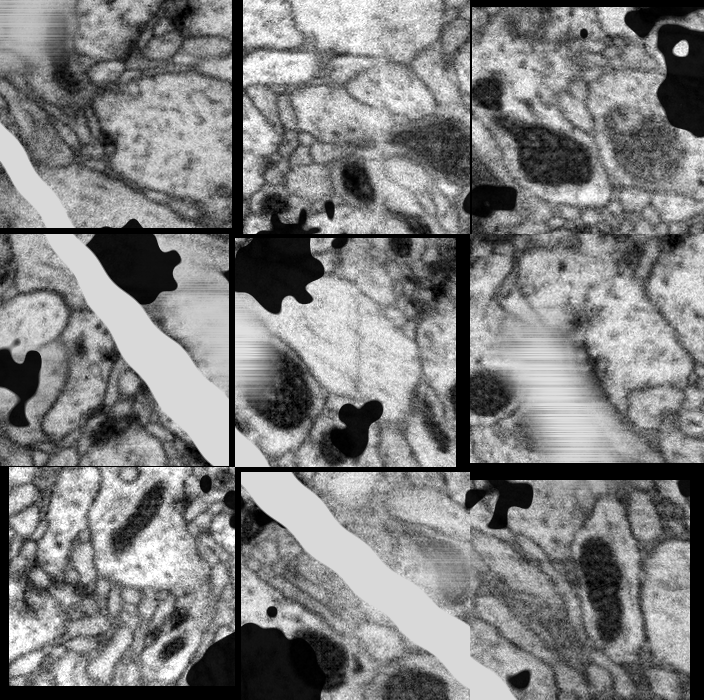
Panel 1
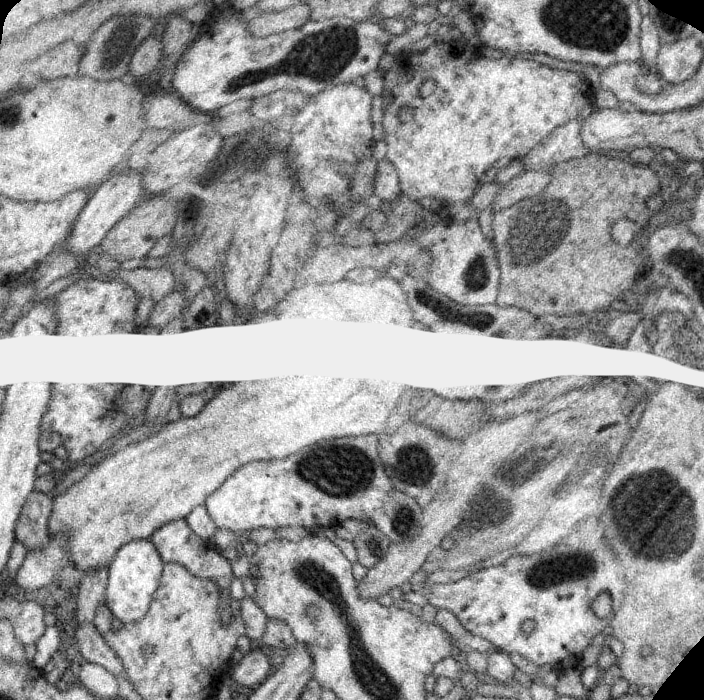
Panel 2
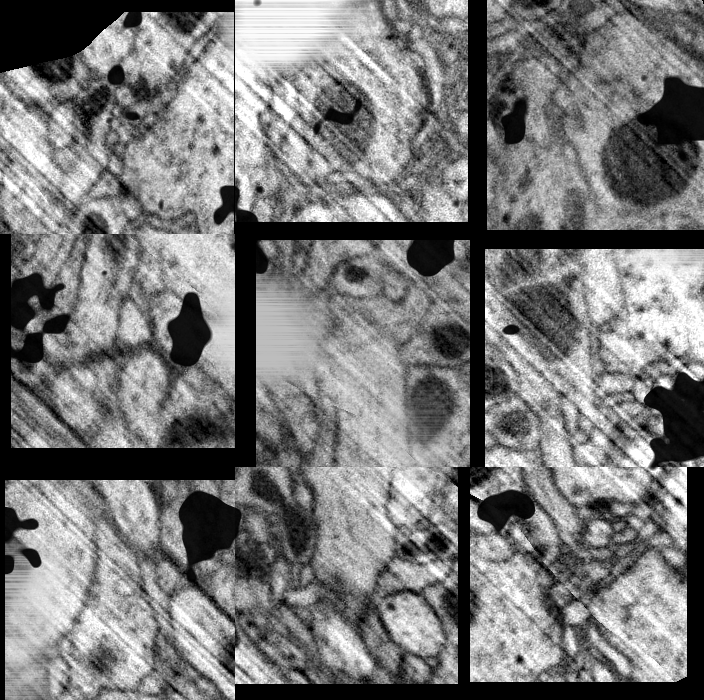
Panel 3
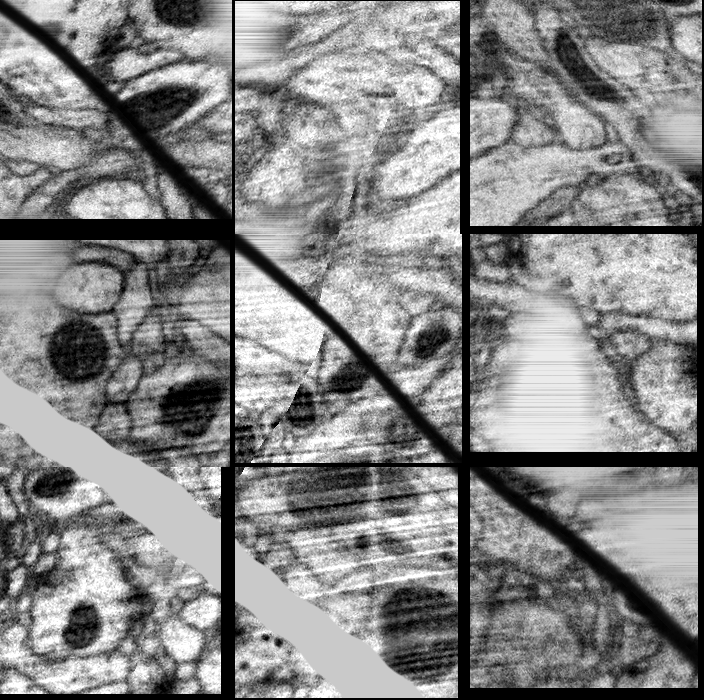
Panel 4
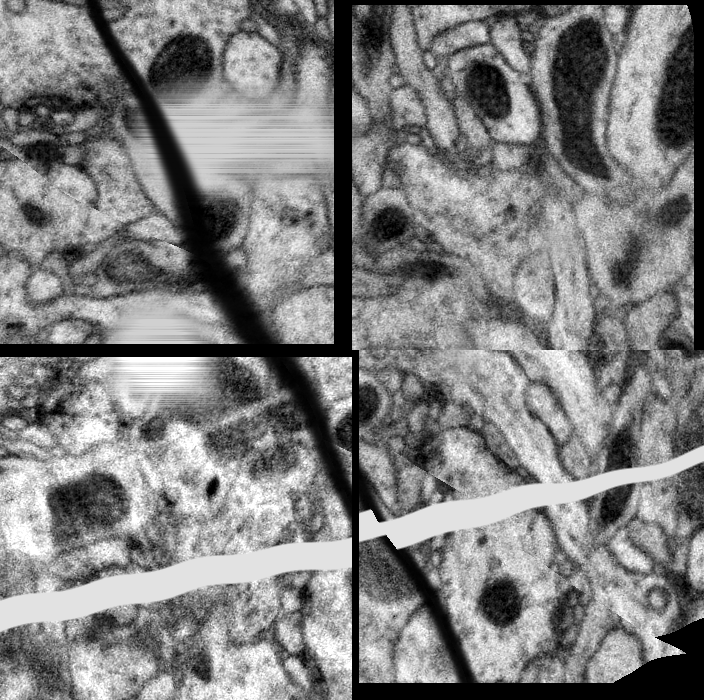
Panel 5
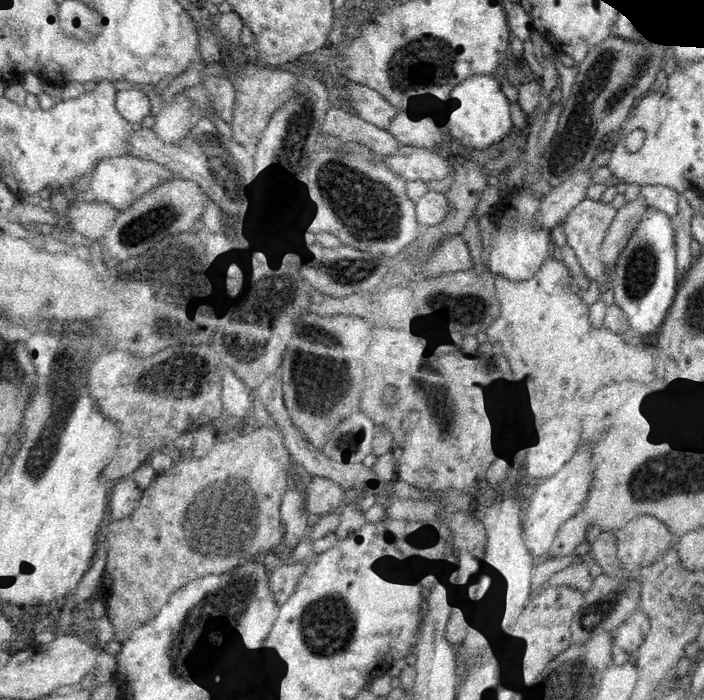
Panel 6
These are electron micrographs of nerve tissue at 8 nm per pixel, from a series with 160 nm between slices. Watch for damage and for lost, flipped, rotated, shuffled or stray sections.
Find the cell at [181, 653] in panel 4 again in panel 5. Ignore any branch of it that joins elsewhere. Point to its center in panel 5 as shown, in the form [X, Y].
[42, 288]

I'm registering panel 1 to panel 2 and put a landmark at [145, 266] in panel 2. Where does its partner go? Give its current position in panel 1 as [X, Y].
[290, 138]

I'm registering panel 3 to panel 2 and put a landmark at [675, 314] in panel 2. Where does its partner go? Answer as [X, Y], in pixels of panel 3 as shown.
[506, 51]

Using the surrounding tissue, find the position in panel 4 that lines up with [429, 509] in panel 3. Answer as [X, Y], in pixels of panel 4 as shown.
[176, 356]

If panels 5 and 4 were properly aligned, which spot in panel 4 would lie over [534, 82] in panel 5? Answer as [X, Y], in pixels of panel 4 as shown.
[190, 47]

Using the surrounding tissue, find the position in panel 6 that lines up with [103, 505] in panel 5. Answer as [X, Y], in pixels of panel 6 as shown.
[38, 316]

